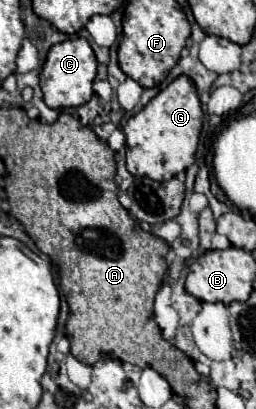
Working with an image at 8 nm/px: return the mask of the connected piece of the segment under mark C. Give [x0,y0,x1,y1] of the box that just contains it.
[39,38,97,110]

